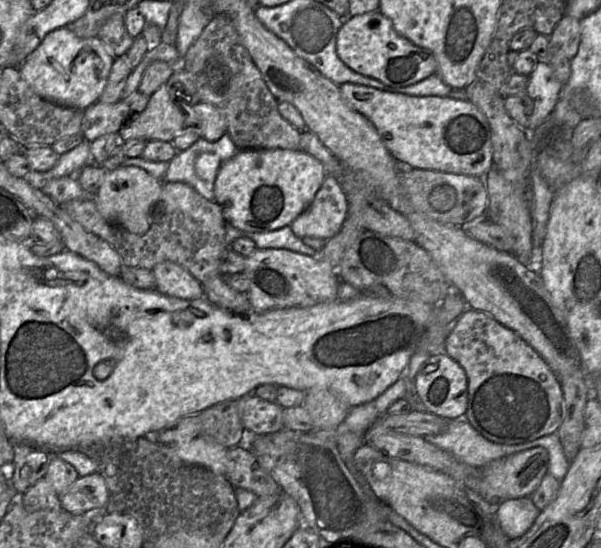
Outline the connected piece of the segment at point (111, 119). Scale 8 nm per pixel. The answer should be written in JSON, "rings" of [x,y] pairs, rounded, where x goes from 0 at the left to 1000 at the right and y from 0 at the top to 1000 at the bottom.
{"rings":[[[230,166],[191,188],[161,184],[138,203],[133,245],[146,259],[180,243],[196,243],[223,210],[236,204],[250,175]]]}

